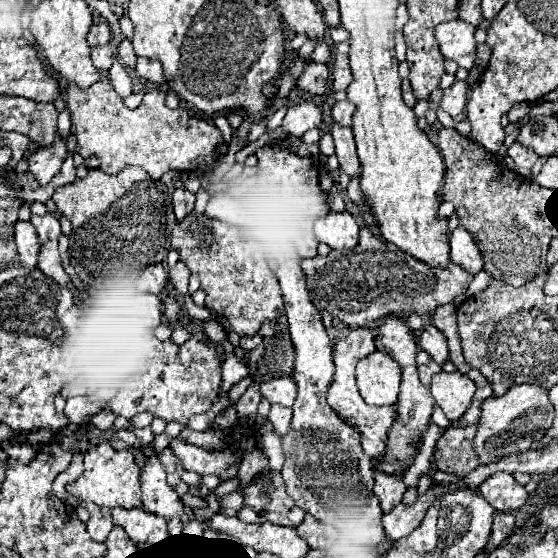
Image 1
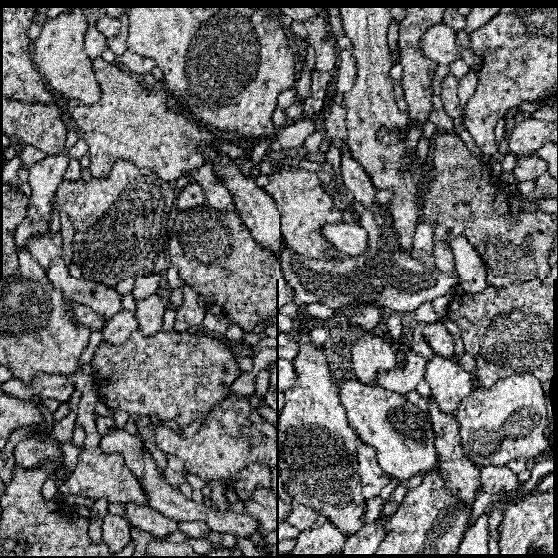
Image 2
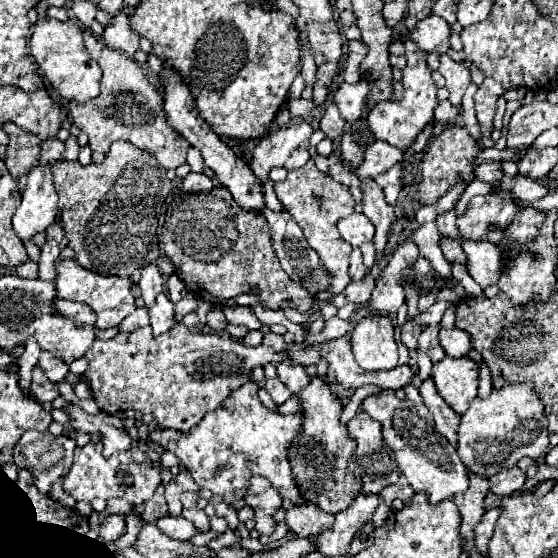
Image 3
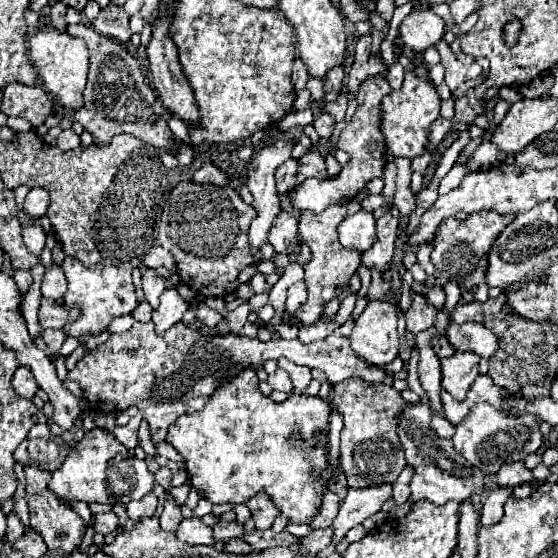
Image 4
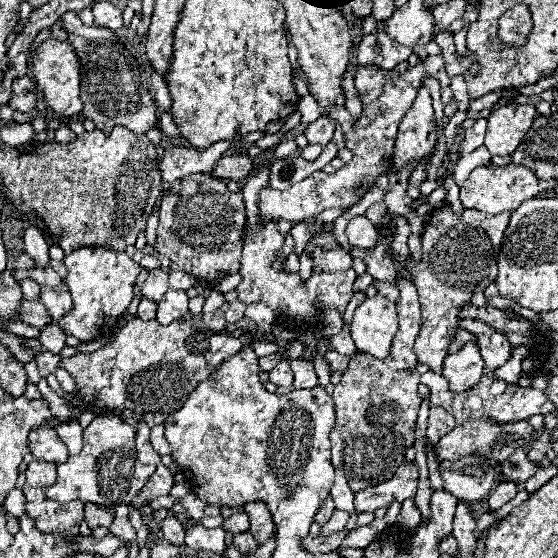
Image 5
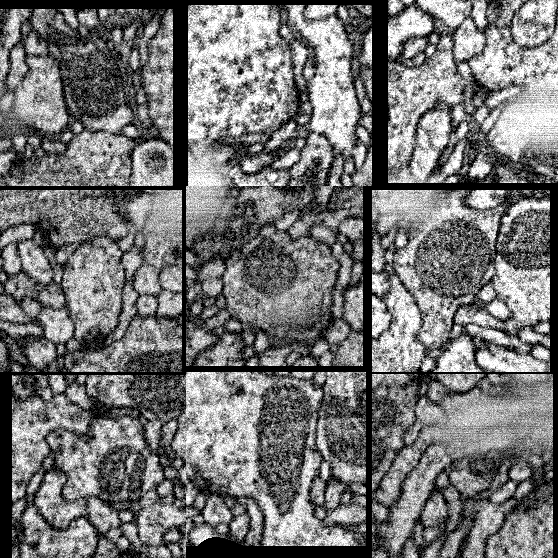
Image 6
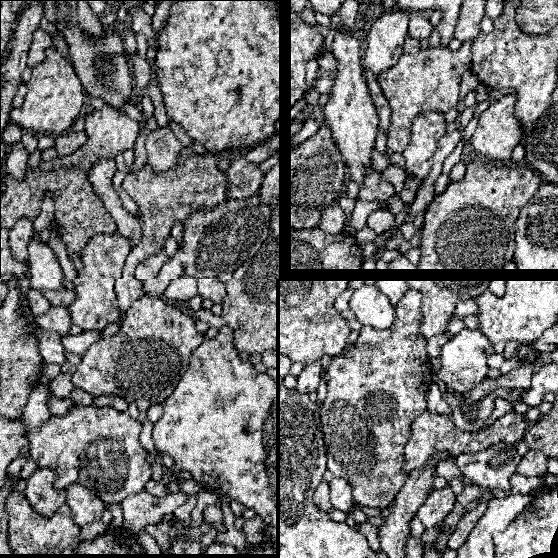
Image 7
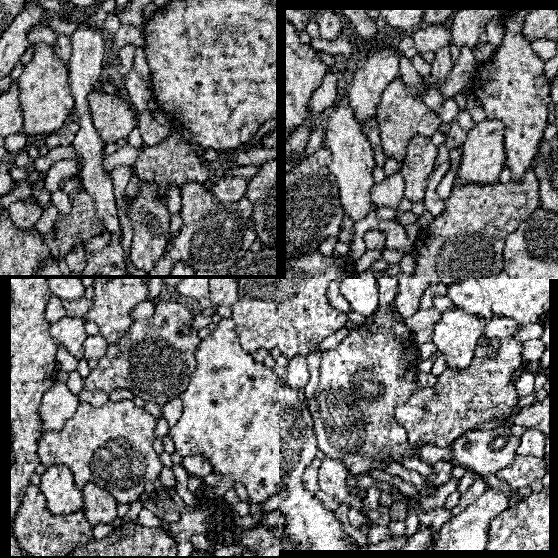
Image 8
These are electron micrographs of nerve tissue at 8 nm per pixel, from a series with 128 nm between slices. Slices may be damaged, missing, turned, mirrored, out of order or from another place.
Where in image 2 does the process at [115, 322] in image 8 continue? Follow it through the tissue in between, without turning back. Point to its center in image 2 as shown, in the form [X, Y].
[105, 301]

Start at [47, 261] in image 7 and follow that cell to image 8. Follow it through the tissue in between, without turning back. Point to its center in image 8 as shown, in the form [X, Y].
[63, 283]

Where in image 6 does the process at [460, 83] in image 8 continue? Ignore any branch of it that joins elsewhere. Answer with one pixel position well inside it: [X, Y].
[411, 91]

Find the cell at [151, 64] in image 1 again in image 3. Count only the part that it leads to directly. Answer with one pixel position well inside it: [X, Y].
[119, 35]

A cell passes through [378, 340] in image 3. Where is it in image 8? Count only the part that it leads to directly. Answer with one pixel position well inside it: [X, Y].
[360, 286]

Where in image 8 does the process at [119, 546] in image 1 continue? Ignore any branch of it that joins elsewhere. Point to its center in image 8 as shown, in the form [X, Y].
[99, 507]

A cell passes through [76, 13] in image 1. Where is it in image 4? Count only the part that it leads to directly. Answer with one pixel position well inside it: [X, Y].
[62, 63]

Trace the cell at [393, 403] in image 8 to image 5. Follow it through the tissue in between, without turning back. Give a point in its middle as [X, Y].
[377, 401]

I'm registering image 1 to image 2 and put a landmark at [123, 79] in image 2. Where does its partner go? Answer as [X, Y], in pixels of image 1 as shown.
[120, 71]

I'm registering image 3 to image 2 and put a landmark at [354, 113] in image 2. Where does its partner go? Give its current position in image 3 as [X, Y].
[355, 106]

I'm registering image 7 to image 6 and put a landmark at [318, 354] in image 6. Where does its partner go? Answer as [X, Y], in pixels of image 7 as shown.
[327, 362]

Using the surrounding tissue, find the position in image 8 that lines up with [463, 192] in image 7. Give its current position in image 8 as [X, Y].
[457, 212]

